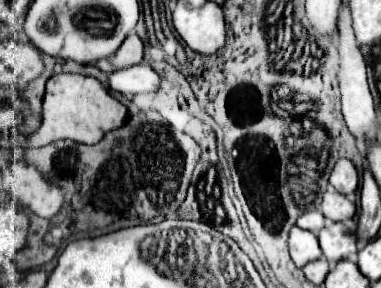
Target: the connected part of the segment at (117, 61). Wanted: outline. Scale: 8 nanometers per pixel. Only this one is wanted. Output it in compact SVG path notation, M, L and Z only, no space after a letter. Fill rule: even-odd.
M133 32L133 34L127 36L127 40L123 40L119 50L115 54L111 54L111 58L103 58L103 60L91 62L91 64L99 66L103 72L113 72L113 70L119 70L119 68L127 68L127 66L139 64L141 60L143 60L143 42Z

